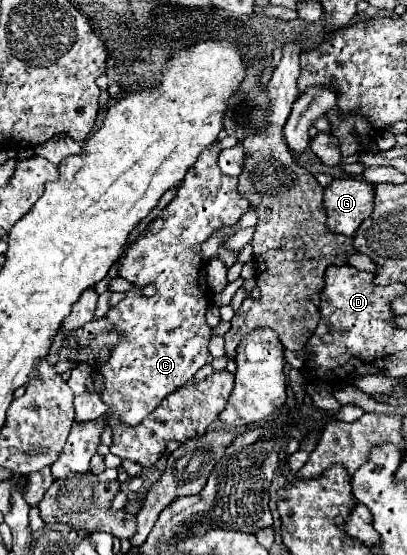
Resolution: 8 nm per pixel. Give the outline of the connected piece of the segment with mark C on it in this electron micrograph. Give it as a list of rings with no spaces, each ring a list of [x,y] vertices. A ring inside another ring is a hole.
[[[212,142],[212,146],[206,148],[198,156],[196,164],[186,172],[186,178],[180,184],[172,202],[152,222],[148,222],[148,226],[136,236],[134,244],[128,246],[124,258],[120,258],[120,262],[118,262],[118,276],[128,280],[132,284],[132,288],[126,292],[126,296],[116,306],[110,306],[110,310],[106,314],[106,318],[114,326],[114,330],[122,334],[122,340],[116,346],[112,346],[110,358],[96,368],[104,378],[100,400],[104,404],[108,404],[108,410],[98,420],[72,424],[72,430],[66,440],[66,446],[62,448],[62,454],[50,466],[56,480],[66,478],[70,472],[88,472],[90,458],[96,454],[96,450],[100,446],[100,436],[102,436],[104,428],[108,426],[110,416],[118,416],[122,420],[122,424],[126,424],[126,426],[138,426],[142,422],[142,418],[148,416],[168,394],[182,388],[186,382],[192,380],[192,376],[202,366],[212,362],[212,356],[208,352],[212,328],[206,324],[206,310],[212,304],[212,298],[206,293],[208,290],[208,280],[206,280],[208,260],[202,258],[200,246],[214,234],[214,230],[238,224],[242,214],[250,206],[248,200],[242,198],[238,192],[238,178],[226,176],[226,174],[222,174],[222,170],[218,170],[220,150],[222,148],[218,146],[218,142]],[[148,284],[156,286],[154,296],[142,294],[142,288]]]

